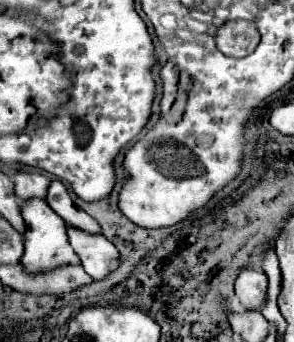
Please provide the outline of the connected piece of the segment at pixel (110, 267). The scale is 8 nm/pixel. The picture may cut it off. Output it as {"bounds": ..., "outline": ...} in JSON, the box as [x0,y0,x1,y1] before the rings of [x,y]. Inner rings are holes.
{"bounds":[67,226,119,280],"outline":[[[71,226],[67,228],[67,234],[73,250],[81,258],[85,272],[91,274],[95,280],[105,280],[111,272],[119,268],[119,252],[105,236],[77,232],[77,228]]]}

